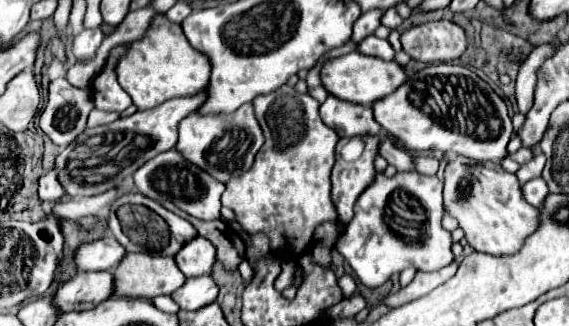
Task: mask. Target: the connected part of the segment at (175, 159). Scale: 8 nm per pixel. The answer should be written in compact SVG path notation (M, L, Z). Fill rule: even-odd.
M166 150L162 154L158 154L156 158L148 160L142 168L138 168L138 172L134 174L134 182L138 192L146 194L152 200L170 200L172 204L180 206L182 210L186 210L188 214L200 218L200 220L214 220L220 218L216 216L222 208L220 204L220 196L224 192L224 184L218 182L216 178L212 178L210 174L206 174L204 170L200 170L198 166L190 164L178 150Z

